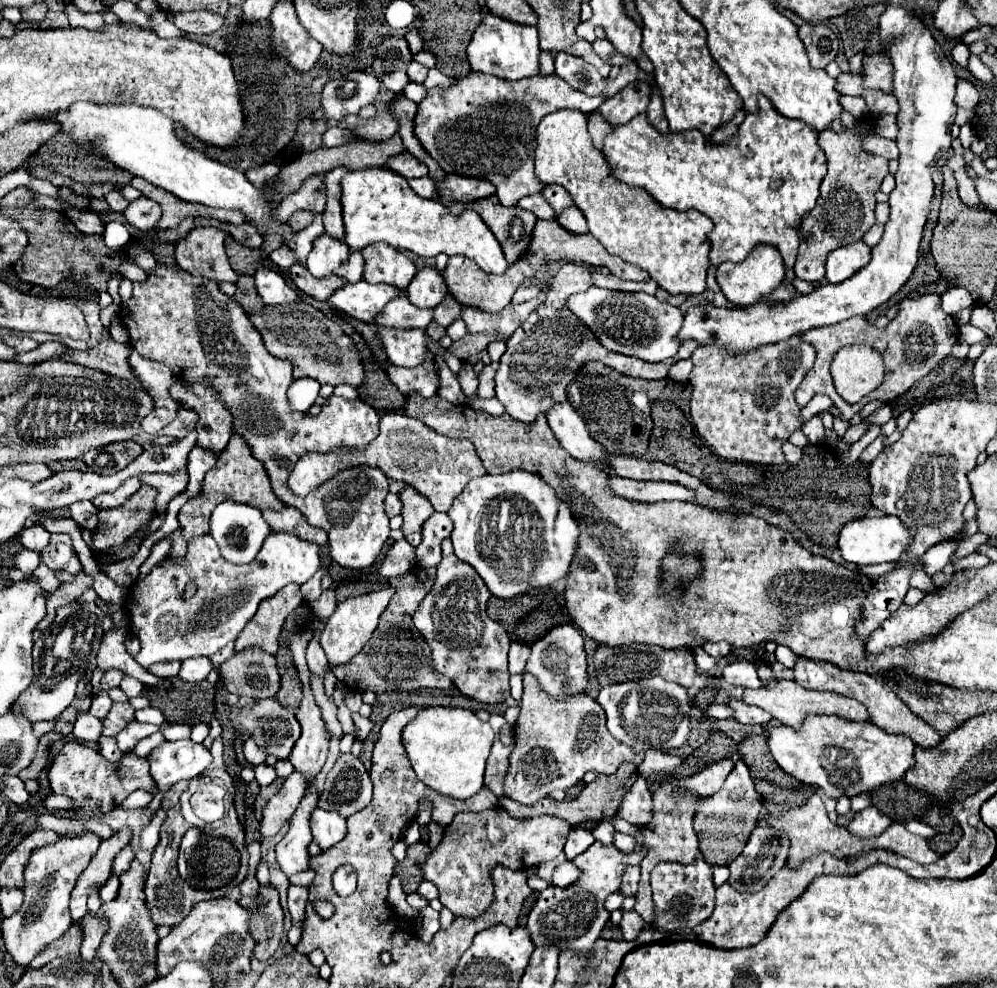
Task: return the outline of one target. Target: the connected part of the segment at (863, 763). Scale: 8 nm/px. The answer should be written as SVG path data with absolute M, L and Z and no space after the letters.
M808 715L800 729L764 725L774 761L804 785L820 787L830 799L872 793L900 781L914 763L914 743L904 735L890 735L874 723L854 723L834 715Z

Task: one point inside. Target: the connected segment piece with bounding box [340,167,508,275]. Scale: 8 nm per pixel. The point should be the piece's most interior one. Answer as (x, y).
(377, 205)

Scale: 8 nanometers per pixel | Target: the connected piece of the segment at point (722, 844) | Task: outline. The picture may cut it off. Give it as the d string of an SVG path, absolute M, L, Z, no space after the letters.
M740 757L734 759L734 769L730 771L724 787L714 797L700 799L698 807L700 809L694 817L694 829L700 839L702 857L708 859L710 865L730 865L742 853L744 843L758 825L762 811L762 803L758 805L758 793L754 789L750 771Z

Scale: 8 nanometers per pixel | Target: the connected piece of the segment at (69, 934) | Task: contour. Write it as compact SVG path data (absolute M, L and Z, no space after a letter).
M74 923L64 935L62 939L56 939L54 943L50 943L40 955L36 955L36 959L32 961L32 969L40 969L46 963L50 963L52 959L64 957L64 955L80 955L80 943L82 943L82 933L78 929L78 925Z

